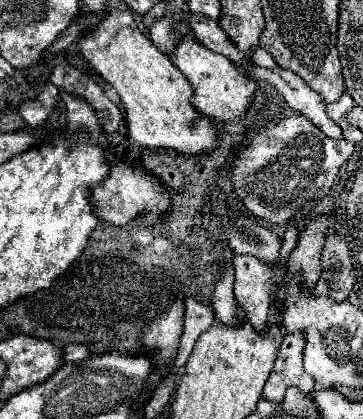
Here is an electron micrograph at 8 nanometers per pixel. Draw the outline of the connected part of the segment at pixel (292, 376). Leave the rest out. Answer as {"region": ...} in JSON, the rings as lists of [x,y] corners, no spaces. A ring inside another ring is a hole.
{"region":[[[304,331],[286,333],[282,339],[282,345],[276,353],[276,361],[272,367],[272,373],[264,387],[264,399],[270,401],[282,401],[284,391],[290,385],[296,385],[304,393],[310,393],[314,387],[314,379],[304,371],[302,367],[302,351],[304,351]]]}

